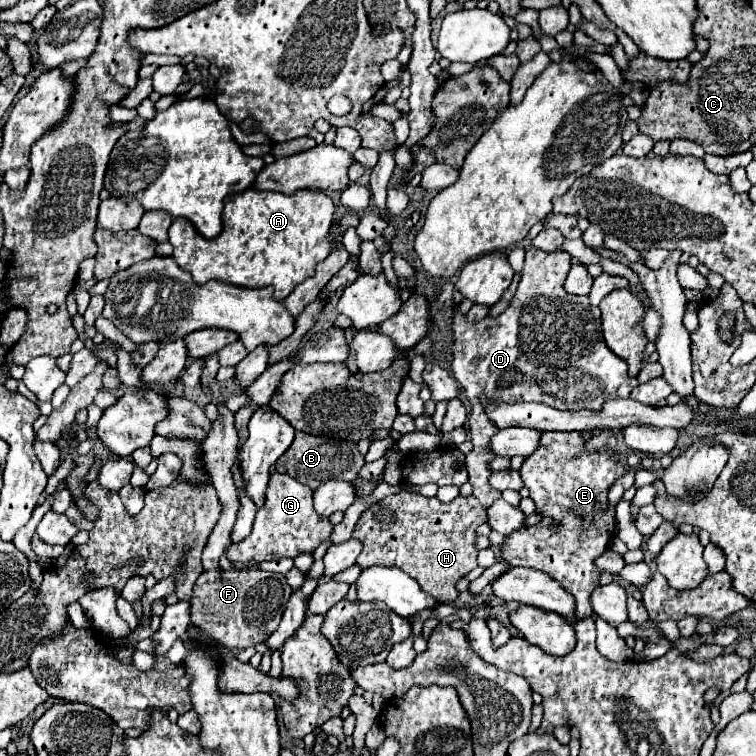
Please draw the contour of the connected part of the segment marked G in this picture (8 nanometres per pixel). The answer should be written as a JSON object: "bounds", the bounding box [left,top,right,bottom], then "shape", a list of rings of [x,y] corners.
{"bounds":[227,473,333,561],"shape":[[[273,473],[269,479],[265,505],[257,511],[251,535],[227,549],[229,561],[273,561],[281,557],[297,557],[303,551],[317,549],[325,539],[329,539],[333,525],[327,517],[321,517],[313,509],[313,491],[307,485],[301,485],[289,475]]]}

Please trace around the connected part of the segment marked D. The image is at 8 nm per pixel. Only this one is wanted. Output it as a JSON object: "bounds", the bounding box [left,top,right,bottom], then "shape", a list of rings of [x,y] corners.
{"bounds":[453,249,639,507],"shape":[[[527,249],[525,255],[525,267],[521,275],[521,283],[509,303],[509,307],[503,311],[499,317],[485,317],[479,323],[469,323],[467,317],[459,311],[459,305],[463,301],[463,295],[455,289],[453,291],[453,301],[455,301],[455,311],[453,311],[453,377],[461,383],[469,403],[471,403],[471,413],[469,413],[469,435],[473,449],[467,455],[467,471],[469,471],[469,483],[473,485],[473,495],[481,501],[483,507],[493,505],[495,499],[501,497],[499,491],[495,491],[489,485],[489,461],[493,459],[493,453],[489,453],[487,443],[493,433],[493,425],[489,425],[489,419],[485,413],[481,413],[481,403],[477,401],[477,393],[483,391],[489,401],[505,401],[505,403],[523,403],[523,401],[539,401],[545,403],[553,409],[561,411],[579,411],[579,409],[591,409],[591,411],[601,411],[605,401],[611,399],[627,399],[629,393],[639,385],[637,379],[627,377],[627,365],[621,361],[613,351],[605,345],[603,341],[603,331],[601,331],[601,315],[599,307],[589,305],[587,297],[571,295],[565,293],[563,281],[571,269],[571,255],[563,251],[541,251],[541,249]]]}

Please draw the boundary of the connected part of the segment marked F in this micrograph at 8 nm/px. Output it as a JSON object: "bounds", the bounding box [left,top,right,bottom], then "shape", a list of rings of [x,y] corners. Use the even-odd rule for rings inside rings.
{"bounds":[191,569,291,653],"shape":[[[259,569],[203,571],[193,587],[191,623],[215,643],[237,653],[269,639],[269,635],[281,621],[281,613],[289,601],[289,593],[291,587],[281,573],[277,575]]]}

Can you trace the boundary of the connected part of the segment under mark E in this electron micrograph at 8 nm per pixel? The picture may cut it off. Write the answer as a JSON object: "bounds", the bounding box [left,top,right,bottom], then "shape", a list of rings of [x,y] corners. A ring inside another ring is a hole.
{"bounds":[501,433,625,621],"shape":[[[541,433],[539,447],[533,455],[525,457],[525,463],[521,467],[521,479],[529,489],[529,497],[535,501],[535,511],[541,515],[541,521],[533,527],[525,527],[521,531],[511,533],[505,537],[501,545],[501,557],[509,565],[523,565],[533,567],[539,571],[545,571],[551,575],[559,585],[569,591],[575,597],[575,621],[587,619],[593,615],[589,595],[599,585],[599,575],[595,559],[607,551],[607,547],[613,541],[613,535],[617,533],[617,517],[615,517],[615,505],[609,503],[607,493],[611,485],[623,477],[625,467],[619,463],[617,455],[611,451],[585,451],[585,437],[583,433]]]}

